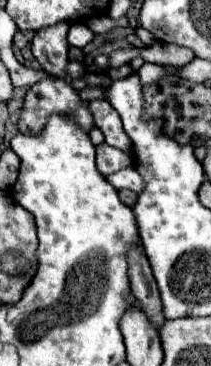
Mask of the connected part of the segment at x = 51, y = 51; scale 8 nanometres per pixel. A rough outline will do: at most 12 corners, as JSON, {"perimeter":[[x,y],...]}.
{"perimeter":[[68,23],[36,31],[30,47],[52,77],[62,77],[76,91],[87,84],[66,73]]}

